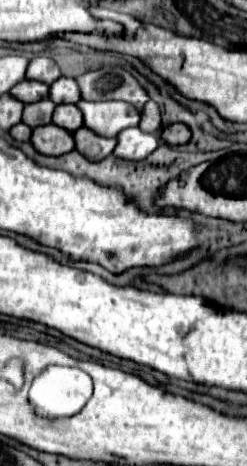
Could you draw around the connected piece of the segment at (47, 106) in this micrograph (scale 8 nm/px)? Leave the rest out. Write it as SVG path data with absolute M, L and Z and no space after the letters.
M40 100L40 102L32 102L32 104L26 104L24 108L24 114L22 114L22 120L24 124L36 128L36 126L44 126L48 122L52 122L52 112L54 112L56 104L52 104L52 100Z

